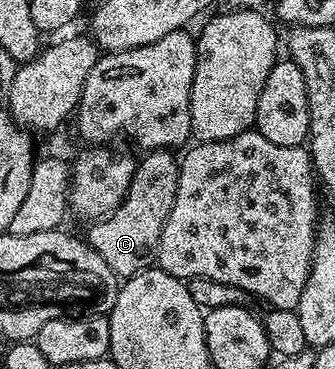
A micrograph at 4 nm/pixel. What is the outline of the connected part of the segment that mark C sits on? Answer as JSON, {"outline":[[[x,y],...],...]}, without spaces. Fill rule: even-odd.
{"outline":[[[173,149],[143,153],[142,158],[137,159],[132,184],[122,197],[122,203],[106,217],[91,221],[90,231],[84,234],[85,241],[119,279],[139,274],[151,265],[155,257],[168,212],[172,212],[172,204],[176,204],[179,159],[176,154],[174,158],[174,154]]]}

